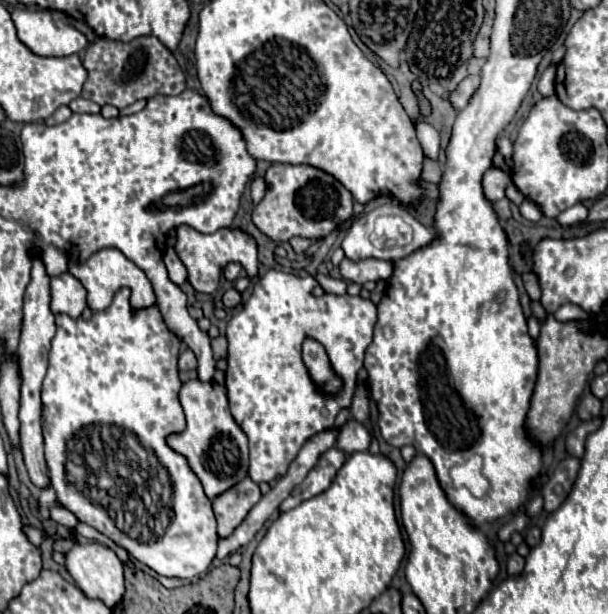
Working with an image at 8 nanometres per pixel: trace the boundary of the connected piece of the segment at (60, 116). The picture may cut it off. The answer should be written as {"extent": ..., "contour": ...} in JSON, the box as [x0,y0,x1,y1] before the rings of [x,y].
{"extent":[46,106,72,126],"contour":[[[60,106],[48,120],[46,120],[46,124],[48,126],[56,126],[56,124],[62,124],[62,122],[66,122],[68,118],[72,116],[72,112],[70,112],[70,108],[68,106]]]}

